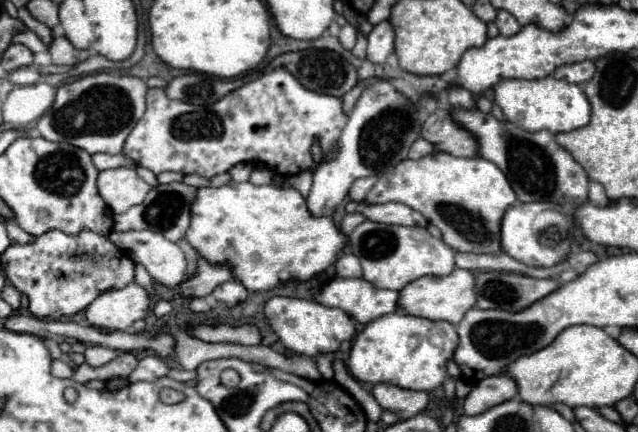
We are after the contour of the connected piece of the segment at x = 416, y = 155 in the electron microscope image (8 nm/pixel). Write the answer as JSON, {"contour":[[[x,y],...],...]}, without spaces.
{"contour":[[[418,139],[418,141],[410,147],[408,157],[410,157],[410,159],[422,159],[422,157],[434,153],[434,151],[436,151],[436,149],[430,147],[430,143],[426,143],[426,139]]]}

